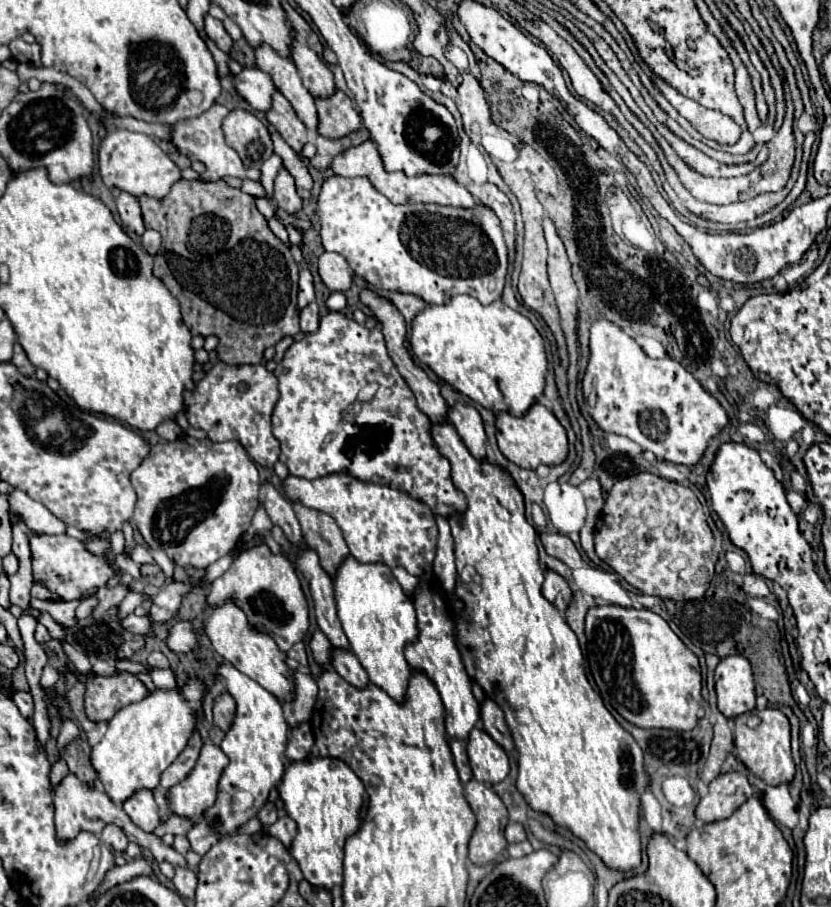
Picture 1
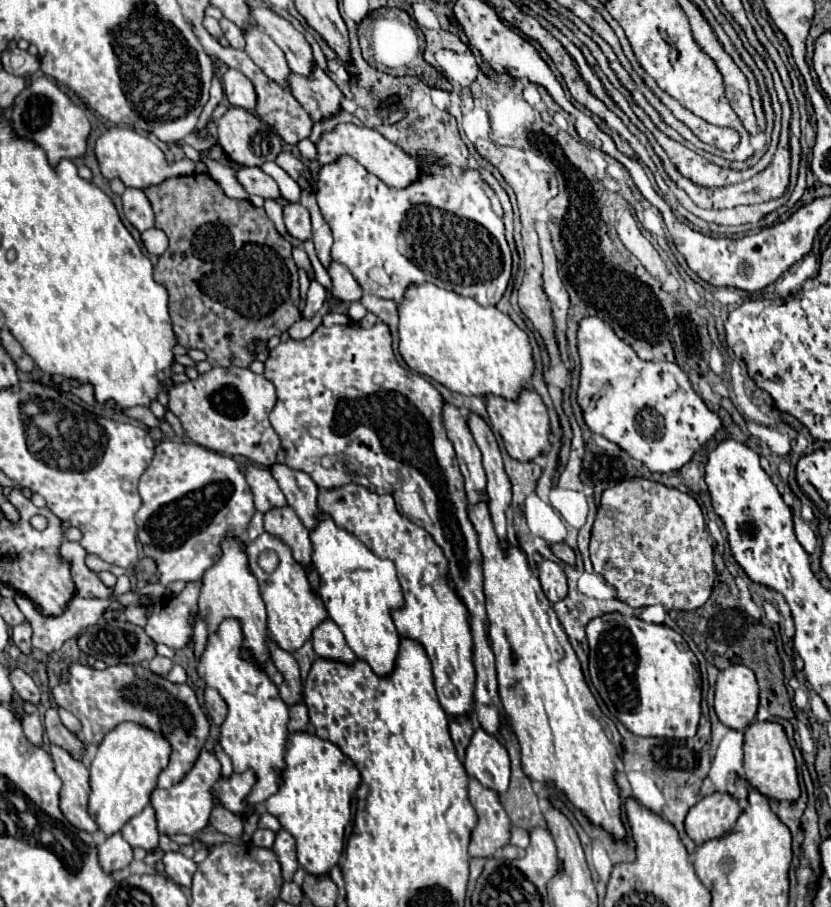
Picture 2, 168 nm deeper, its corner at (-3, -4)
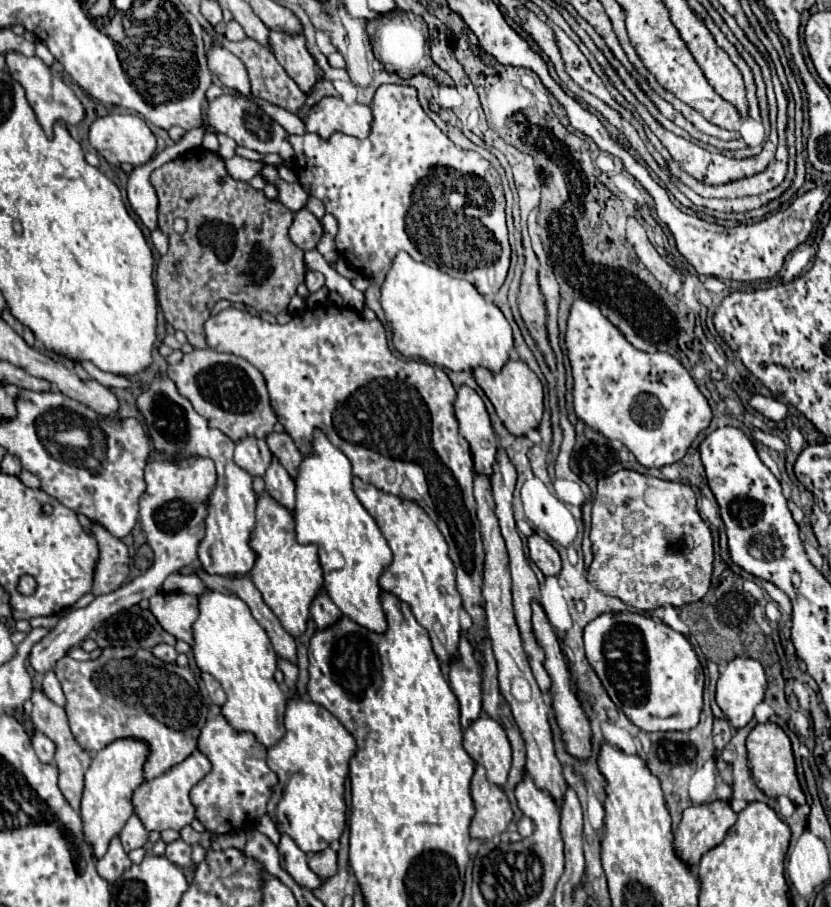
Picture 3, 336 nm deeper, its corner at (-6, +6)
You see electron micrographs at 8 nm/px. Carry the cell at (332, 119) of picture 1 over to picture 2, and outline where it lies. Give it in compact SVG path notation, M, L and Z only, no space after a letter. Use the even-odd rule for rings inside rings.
M318 66L312 68L312 74L308 74L308 78L290 72L288 86L294 98L308 110L314 122L330 118L340 110L340 100L344 96L338 86L328 78L328 74Z

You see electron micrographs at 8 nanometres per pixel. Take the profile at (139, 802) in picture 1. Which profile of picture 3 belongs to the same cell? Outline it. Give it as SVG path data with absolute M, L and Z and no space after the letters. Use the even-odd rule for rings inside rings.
M133 814L133 816L127 820L127 824L123 826L123 830L121 830L119 836L121 836L123 848L125 848L127 852L145 846L147 840L149 840L149 832L147 832L147 828L143 826L143 822L141 822L141 818L139 818L137 814Z

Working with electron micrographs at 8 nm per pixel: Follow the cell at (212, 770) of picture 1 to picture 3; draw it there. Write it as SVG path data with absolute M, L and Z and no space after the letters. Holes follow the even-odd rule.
M195 750L187 760L183 760L181 764L177 764L175 768L171 768L169 772L165 772L163 776L159 778L153 778L153 780L145 780L137 790L135 790L135 796L133 796L133 804L135 804L135 814L139 814L139 818L143 820L145 828L147 830L157 830L157 832L163 832L167 828L173 828L173 830L181 830L183 826L191 824L195 820L195 806L189 798L189 792L191 788L209 774L211 770L211 762L209 758Z

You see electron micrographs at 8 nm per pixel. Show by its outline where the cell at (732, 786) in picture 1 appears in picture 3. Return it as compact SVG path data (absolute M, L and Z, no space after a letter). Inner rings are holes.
M723 800L689 806L675 832L675 848L679 856L691 866L697 866L699 858L725 838L735 820L737 812Z

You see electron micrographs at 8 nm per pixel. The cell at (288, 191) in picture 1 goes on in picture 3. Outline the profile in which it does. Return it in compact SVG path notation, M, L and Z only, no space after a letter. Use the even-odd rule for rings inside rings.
M301 208L299 212L293 214L293 224L289 228L289 236L295 244L299 244L301 250L311 250L317 246L321 238L321 222L311 214L307 208Z

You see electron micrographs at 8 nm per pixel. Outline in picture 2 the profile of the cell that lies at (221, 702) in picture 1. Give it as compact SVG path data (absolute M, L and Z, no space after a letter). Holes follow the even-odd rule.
M206 688L206 690L204 690L204 700L206 700L206 710L208 710L210 718L214 720L216 726L220 726L220 724L224 722L226 714L228 714L226 702L224 702L222 696L220 696L216 690L212 690L212 688Z

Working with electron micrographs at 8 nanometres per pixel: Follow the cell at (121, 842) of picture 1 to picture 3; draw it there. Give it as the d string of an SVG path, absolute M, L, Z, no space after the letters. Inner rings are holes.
M115 836L109 842L109 848L105 852L105 856L101 856L97 860L97 872L107 880L107 882L115 882L127 868L131 868L131 860L129 854L123 850L123 844L119 840L119 836Z

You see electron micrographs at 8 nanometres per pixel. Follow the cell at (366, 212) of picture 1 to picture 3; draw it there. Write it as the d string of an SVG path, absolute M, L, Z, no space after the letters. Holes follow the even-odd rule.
M383 84L377 88L375 98L373 98L373 130L365 140L359 138L351 138L347 134L335 132L329 140L321 140L315 134L303 134L303 136L289 136L287 140L291 140L293 148L295 148L295 160L293 160L293 172L299 176L299 184L305 188L305 192L309 196L319 198L325 204L325 210L329 214L333 214L339 222L339 234L337 234L337 250L339 254L357 268L359 274L363 274L371 284L379 286L385 282L387 272L391 268L393 258L397 256L397 252L407 252L413 260L417 262L425 262L433 268L439 268L443 272L447 272L453 278L461 278L471 282L483 296L495 294L505 278L507 278L507 270L509 270L509 258L511 258L511 246L509 246L509 238L507 238L507 224L505 224L505 196L503 196L503 188L501 188L501 178L497 174L497 170L477 152L469 152L469 150L461 150L457 148L437 126L435 122L423 112L421 104L417 102L417 90L413 86L401 86L401 84Z

